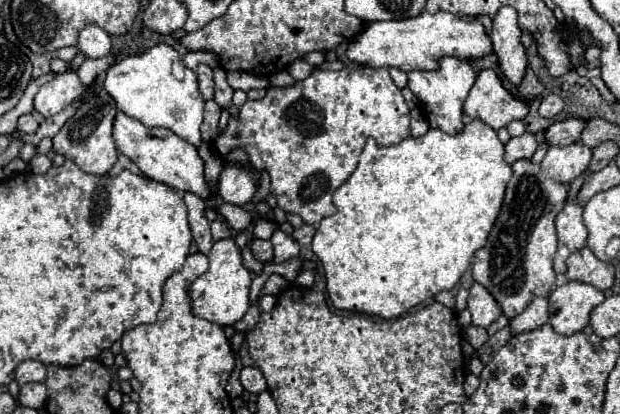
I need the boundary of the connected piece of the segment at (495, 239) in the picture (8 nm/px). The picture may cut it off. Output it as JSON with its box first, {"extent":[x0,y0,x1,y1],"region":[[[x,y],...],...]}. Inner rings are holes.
{"extent":[471,160,569,318],"region":[[[517,160],[513,176],[507,184],[507,194],[499,218],[487,238],[487,244],[475,252],[471,274],[475,282],[483,284],[499,302],[507,318],[521,314],[533,298],[549,296],[555,284],[553,256],[557,252],[555,216],[567,200],[569,186],[553,182],[539,164],[531,160]]]}

